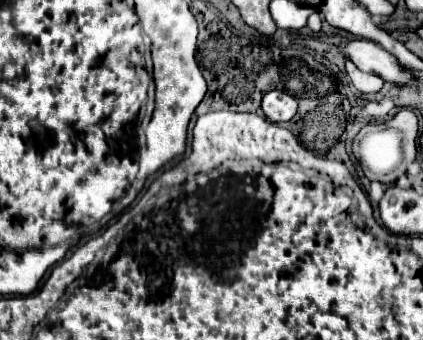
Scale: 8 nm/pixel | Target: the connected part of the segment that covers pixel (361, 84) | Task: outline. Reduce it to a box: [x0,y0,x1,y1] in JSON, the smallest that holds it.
[346,62,384,92]

